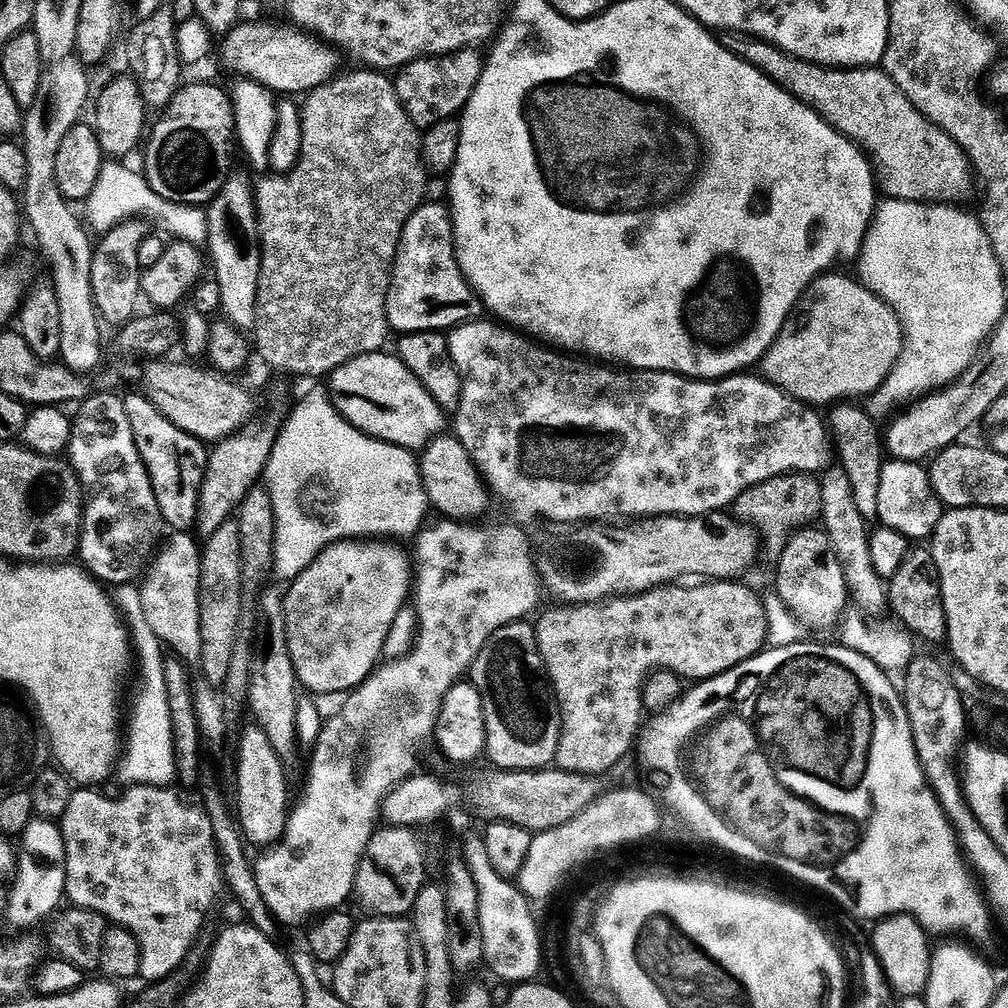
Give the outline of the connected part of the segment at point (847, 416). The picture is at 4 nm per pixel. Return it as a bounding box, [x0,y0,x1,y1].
[826,402,886,522]

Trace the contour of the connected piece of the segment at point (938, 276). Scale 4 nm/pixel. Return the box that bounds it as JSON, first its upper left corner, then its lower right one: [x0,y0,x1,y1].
[858,198,1006,417]

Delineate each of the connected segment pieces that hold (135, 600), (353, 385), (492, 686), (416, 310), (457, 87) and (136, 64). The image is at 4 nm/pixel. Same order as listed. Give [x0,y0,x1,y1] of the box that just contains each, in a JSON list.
[[118,586,177,788],[331,350,446,450],[470,635,560,772],[384,202,478,334],[395,47,485,130],[128,6,180,110]]

